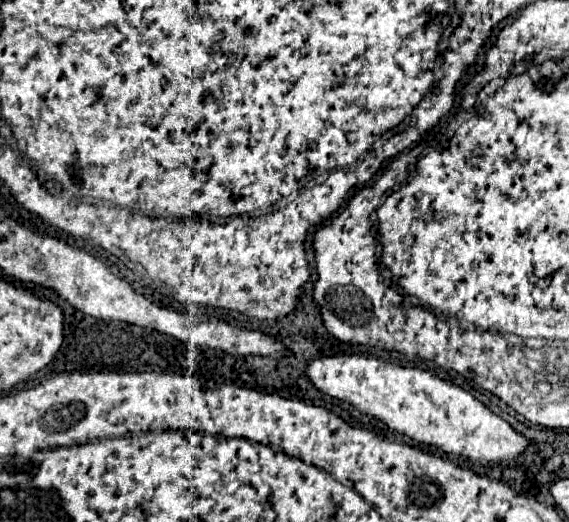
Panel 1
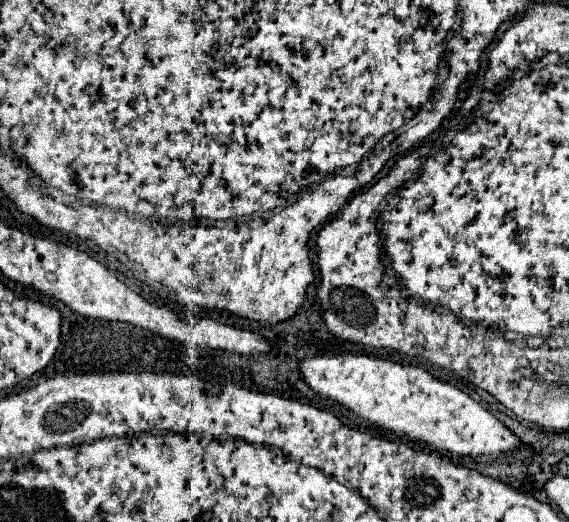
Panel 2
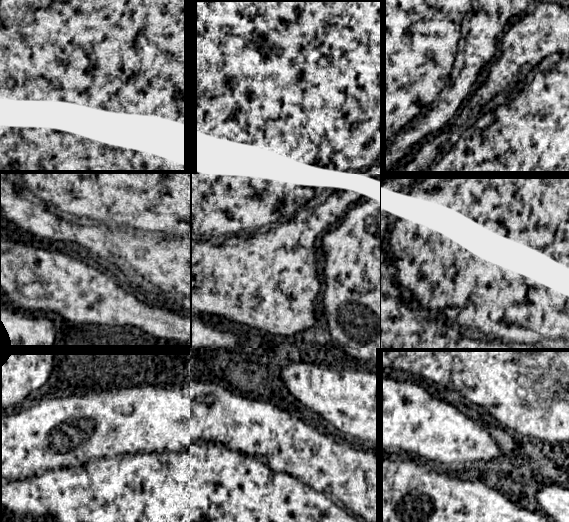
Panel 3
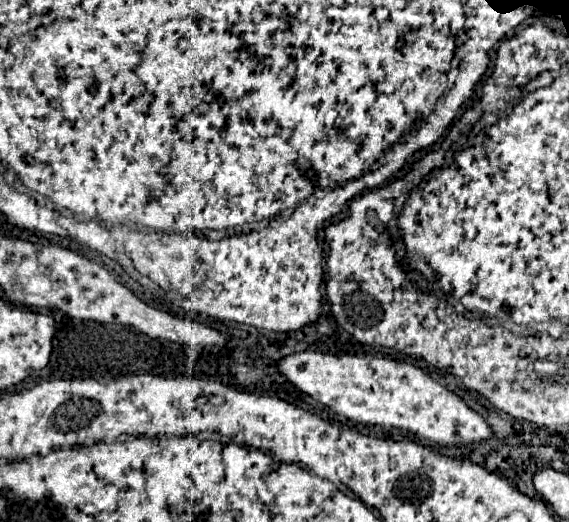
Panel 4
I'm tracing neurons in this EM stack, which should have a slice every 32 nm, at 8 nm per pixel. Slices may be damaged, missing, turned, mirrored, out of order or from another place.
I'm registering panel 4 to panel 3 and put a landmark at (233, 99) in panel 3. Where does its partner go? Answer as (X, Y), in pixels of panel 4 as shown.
(222, 115)

